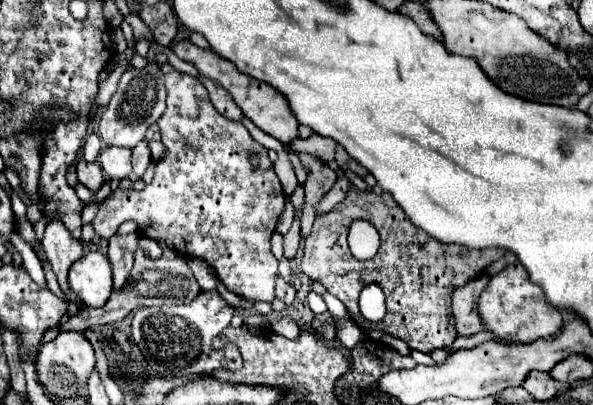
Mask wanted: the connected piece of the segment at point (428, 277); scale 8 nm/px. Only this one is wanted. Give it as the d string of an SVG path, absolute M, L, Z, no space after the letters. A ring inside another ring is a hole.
M351 188L345 200L337 204L337 208L315 218L313 230L305 238L301 270L311 280L321 282L327 292L337 296L363 330L391 334L407 342L411 350L431 354L433 350L451 348L457 338L455 320L451 316L451 292L475 280L475 276L479 276L491 262L499 260L503 254L505 250L501 248L467 250L463 246L437 242L423 230L417 230L407 220L403 208L389 194L377 196L373 192ZM357 218L371 222L381 236L379 252L365 262L355 260L347 246L349 224ZM371 282L379 284L387 296L387 316L381 322L367 322L357 306L361 288Z

